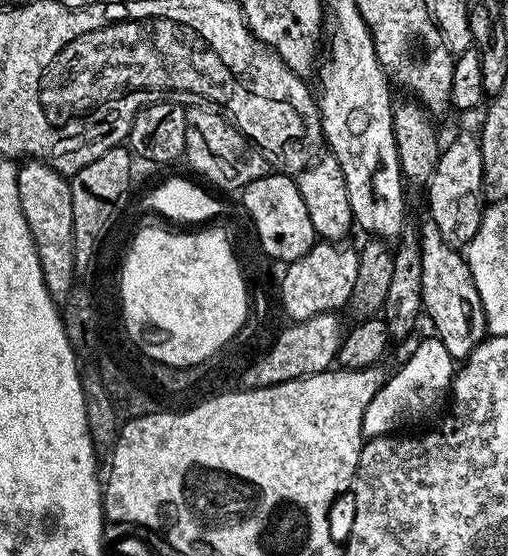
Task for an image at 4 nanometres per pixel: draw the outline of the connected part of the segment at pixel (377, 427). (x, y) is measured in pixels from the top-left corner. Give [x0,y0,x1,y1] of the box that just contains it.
[363,335,457,439]

